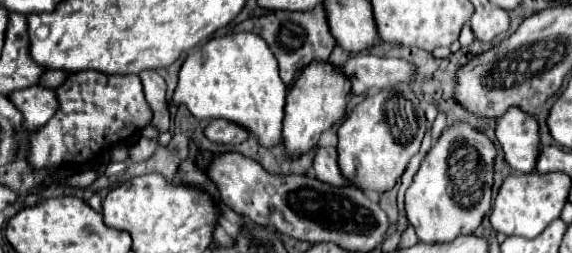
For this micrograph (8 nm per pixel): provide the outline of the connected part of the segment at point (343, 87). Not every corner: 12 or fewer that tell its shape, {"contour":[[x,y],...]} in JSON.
{"contour":[[311,61],[289,87],[283,145],[309,151],[345,115],[351,79]]}

